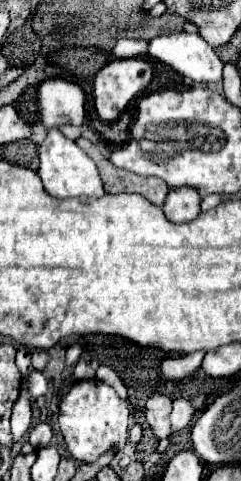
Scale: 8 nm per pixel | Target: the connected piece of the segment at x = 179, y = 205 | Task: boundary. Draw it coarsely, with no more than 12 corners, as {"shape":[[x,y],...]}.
{"shape":[[171,188],[163,202],[175,224],[201,214],[201,196],[193,188]]}

